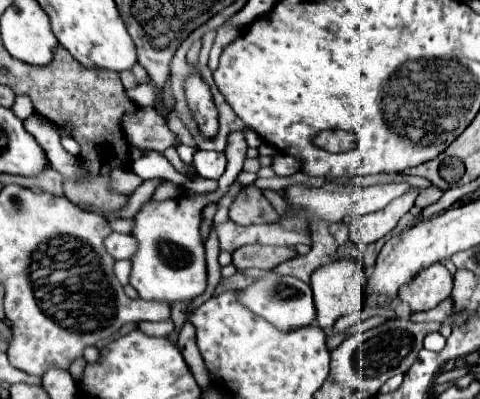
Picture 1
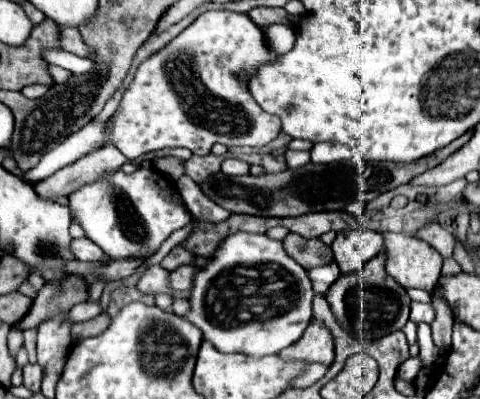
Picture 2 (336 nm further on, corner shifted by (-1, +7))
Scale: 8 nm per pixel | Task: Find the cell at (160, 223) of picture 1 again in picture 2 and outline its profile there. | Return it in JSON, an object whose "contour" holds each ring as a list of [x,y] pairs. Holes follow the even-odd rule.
{"contour":[[[137,168],[131,174],[123,170],[99,182],[87,184],[69,194],[69,206],[85,230],[85,236],[103,248],[113,260],[149,258],[179,228],[191,222],[191,212],[173,194],[173,182],[155,168]]]}

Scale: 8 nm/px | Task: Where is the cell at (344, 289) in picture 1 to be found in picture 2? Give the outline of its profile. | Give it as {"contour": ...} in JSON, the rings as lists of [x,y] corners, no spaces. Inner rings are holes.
{"contour":[[[313,318],[303,336],[279,354],[285,360],[309,360],[329,366],[333,362],[333,336],[329,332],[331,330],[321,320]]]}

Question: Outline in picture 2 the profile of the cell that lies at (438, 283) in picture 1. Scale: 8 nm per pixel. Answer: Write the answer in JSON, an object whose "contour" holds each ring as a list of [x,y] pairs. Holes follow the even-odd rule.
{"contour":[[[385,232],[387,272],[403,288],[421,288],[431,292],[439,278],[443,256],[415,236]]]}

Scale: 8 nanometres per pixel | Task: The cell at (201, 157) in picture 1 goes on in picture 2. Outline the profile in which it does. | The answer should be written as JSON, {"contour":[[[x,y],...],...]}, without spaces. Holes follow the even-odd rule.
{"contour":[[[225,158],[221,164],[221,172],[227,176],[241,176],[241,174],[249,174],[249,164],[239,160],[239,158]]]}

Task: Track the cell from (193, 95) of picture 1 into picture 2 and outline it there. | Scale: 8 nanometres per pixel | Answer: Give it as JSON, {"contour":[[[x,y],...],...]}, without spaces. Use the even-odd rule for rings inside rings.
{"contour":[[[229,10],[203,12],[173,42],[169,42],[163,50],[159,50],[157,54],[153,54],[151,58],[147,58],[139,66],[135,80],[131,82],[129,90],[125,92],[125,96],[117,108],[117,112],[111,116],[109,122],[103,122],[103,124],[89,122],[85,128],[71,134],[57,148],[49,150],[41,158],[41,162],[27,172],[25,180],[29,184],[41,182],[47,176],[51,176],[53,172],[57,172],[59,168],[75,162],[77,158],[85,156],[87,152],[91,152],[95,148],[99,148],[107,140],[107,128],[111,128],[111,136],[109,136],[111,142],[129,160],[135,160],[145,152],[155,152],[155,150],[173,148],[173,146],[183,146],[183,148],[189,148],[193,154],[203,156],[203,154],[211,152],[211,146],[215,142],[221,142],[229,148],[231,146],[257,146],[257,148],[261,148],[261,146],[265,146],[277,138],[277,134],[281,132],[281,120],[273,114],[263,112],[263,108],[249,94],[247,86],[241,86],[237,82],[237,74],[241,70],[247,70],[247,76],[251,76],[255,72],[257,64],[269,62],[273,58],[275,56],[265,46],[263,30],[259,26],[255,26],[247,14],[237,14],[237,12],[229,12]]]}

